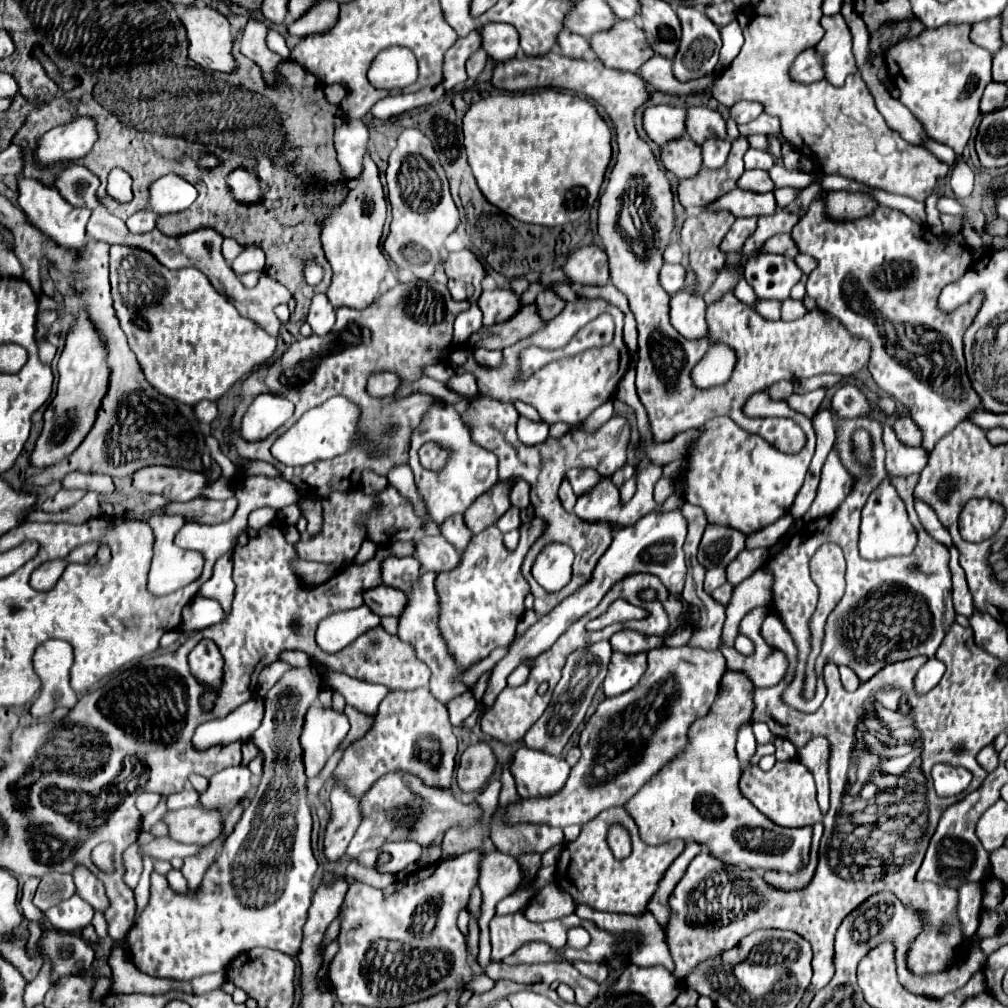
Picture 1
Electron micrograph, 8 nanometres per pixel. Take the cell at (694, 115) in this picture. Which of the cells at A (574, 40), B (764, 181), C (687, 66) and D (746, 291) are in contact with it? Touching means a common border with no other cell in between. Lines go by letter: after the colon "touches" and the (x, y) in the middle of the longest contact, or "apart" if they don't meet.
A: apart
B: apart
C: apart
D: apart

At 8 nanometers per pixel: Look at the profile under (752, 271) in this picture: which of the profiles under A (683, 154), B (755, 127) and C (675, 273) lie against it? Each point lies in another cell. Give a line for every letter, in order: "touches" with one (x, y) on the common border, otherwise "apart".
A: apart
B: apart
C: apart

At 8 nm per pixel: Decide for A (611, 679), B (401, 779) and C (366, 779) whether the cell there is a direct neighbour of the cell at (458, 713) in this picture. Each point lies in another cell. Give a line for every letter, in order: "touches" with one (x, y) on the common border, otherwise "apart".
A: apart
B: apart
C: touches (448, 717)

